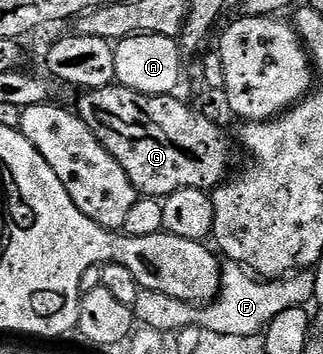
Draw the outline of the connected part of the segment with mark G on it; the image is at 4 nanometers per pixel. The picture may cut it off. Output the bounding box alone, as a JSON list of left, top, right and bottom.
[74,86,232,198]

